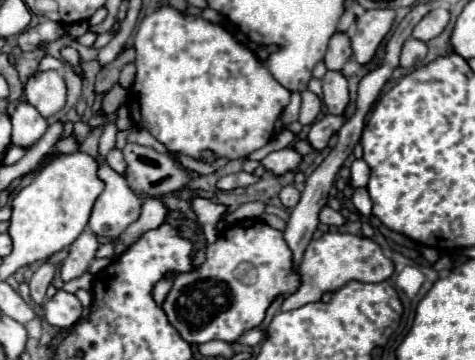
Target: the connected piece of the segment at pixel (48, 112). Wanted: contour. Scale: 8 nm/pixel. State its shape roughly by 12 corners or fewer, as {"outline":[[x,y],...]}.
{"outline":[[56,70],[30,76],[24,94],[44,118],[66,104]]}

